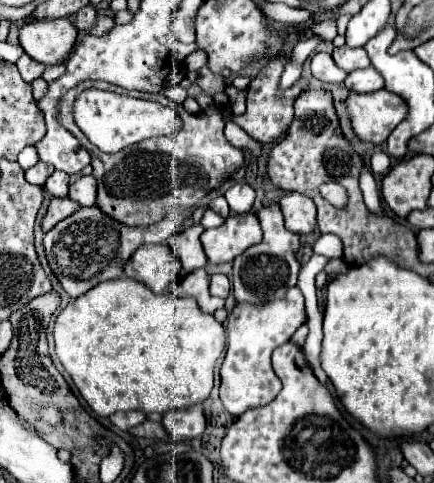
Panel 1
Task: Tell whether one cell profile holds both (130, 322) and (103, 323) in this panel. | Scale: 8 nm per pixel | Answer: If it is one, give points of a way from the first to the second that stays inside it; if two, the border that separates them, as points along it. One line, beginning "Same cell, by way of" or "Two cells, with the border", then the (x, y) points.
Same cell, by way of (105, 331)

